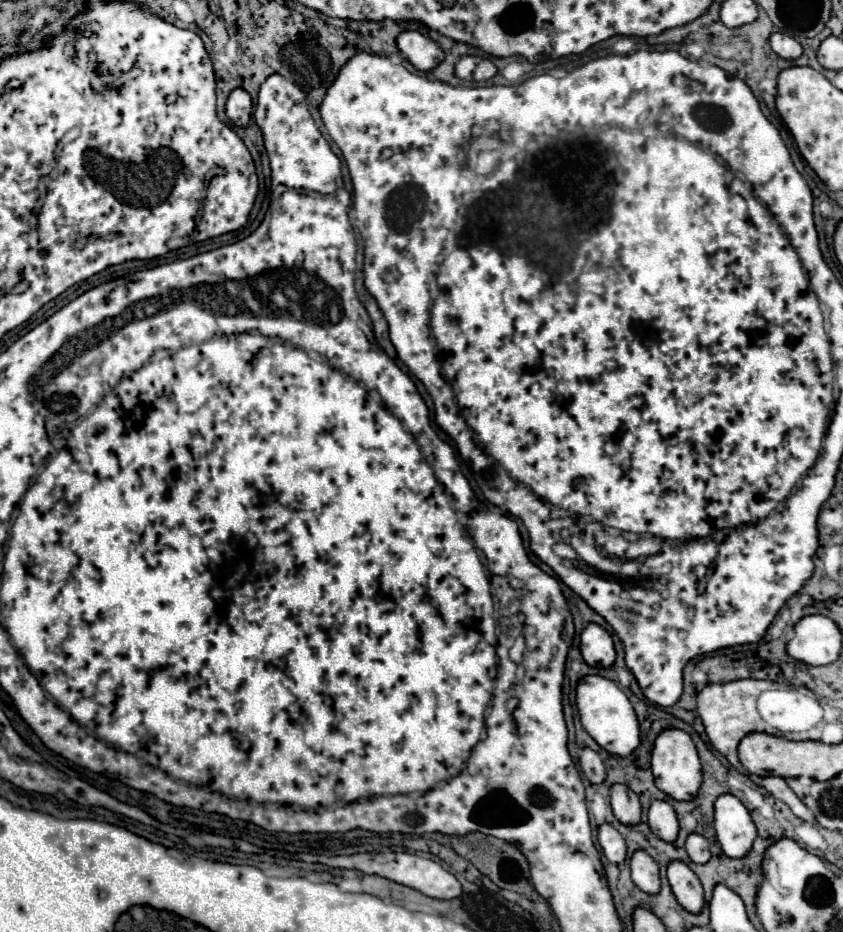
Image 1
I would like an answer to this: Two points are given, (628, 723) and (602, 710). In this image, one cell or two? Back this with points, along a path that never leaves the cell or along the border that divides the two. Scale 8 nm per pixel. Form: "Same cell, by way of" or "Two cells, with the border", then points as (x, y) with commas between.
Same cell, by way of (612, 722)

